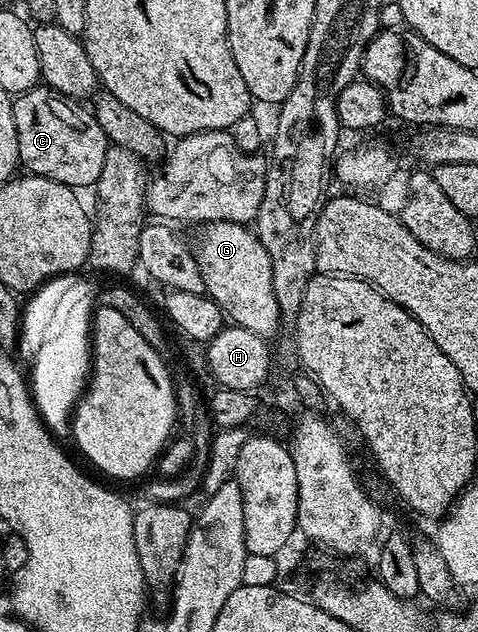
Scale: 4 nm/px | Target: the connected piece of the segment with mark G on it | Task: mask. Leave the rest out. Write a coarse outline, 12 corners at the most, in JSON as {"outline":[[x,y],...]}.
{"outline":[[248,225],[195,245],[205,294],[266,340],[281,326],[271,256]]}

